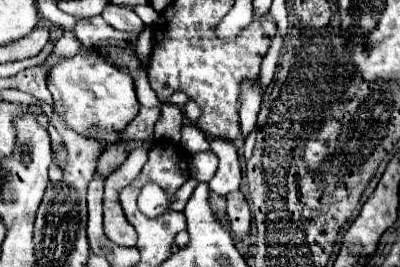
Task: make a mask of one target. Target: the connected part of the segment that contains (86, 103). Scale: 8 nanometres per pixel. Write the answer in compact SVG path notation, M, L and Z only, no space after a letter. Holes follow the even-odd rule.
M97 48L79 50L73 58L59 60L49 72L47 72L47 88L53 96L53 108L61 116L61 120L75 130L81 136L93 138L97 142L109 144L103 148L95 162L95 172L107 178L113 174L129 156L127 146L113 146L123 144L125 140L119 136L127 124L139 114L139 100L135 94L135 82L133 76L117 66L113 66L105 56L99 54ZM91 128L101 128L95 134L91 134Z

